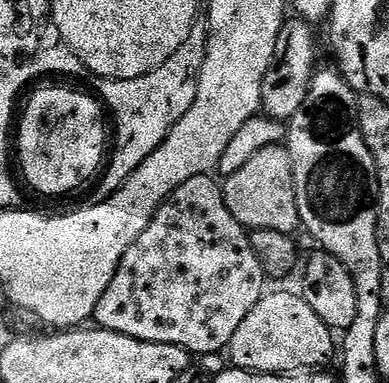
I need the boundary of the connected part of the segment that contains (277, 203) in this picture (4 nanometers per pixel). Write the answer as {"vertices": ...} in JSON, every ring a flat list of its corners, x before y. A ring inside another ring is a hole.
{"vertices":[[283,144,258,151,258,155,247,161,246,167,223,178,222,188,230,215,234,215,234,219,238,219,238,223,245,229,295,234,301,228,294,187,294,163,290,159,290,151]]}

